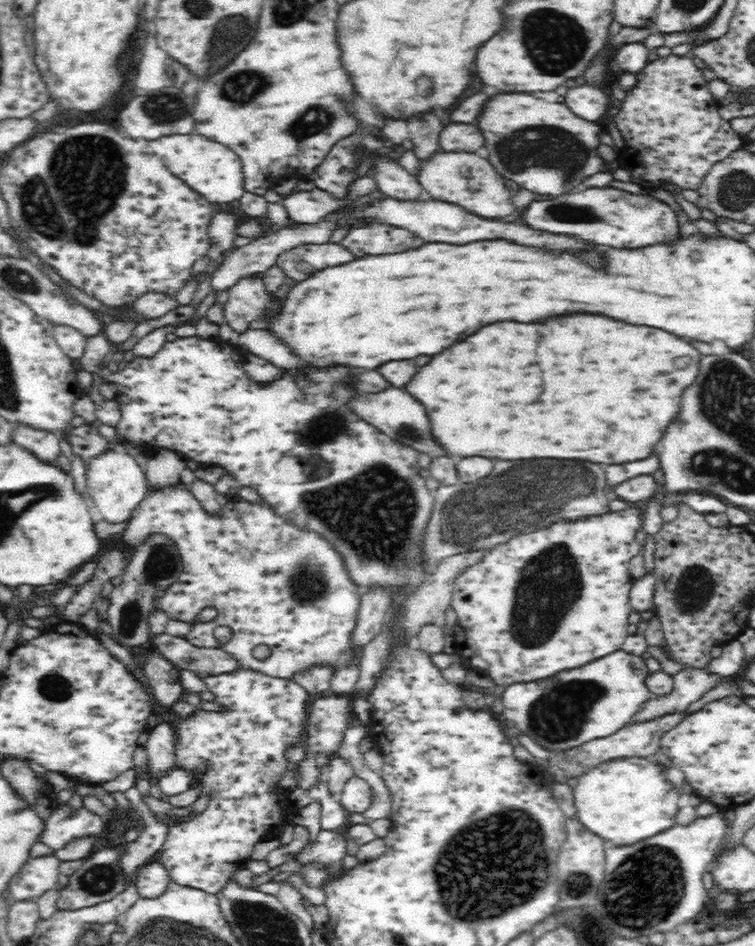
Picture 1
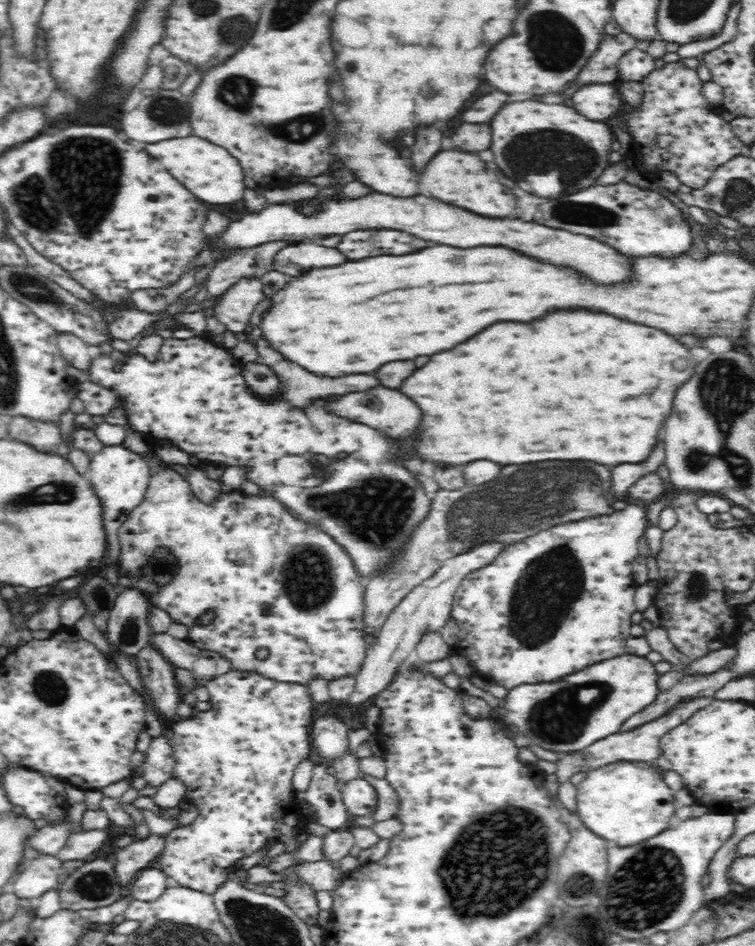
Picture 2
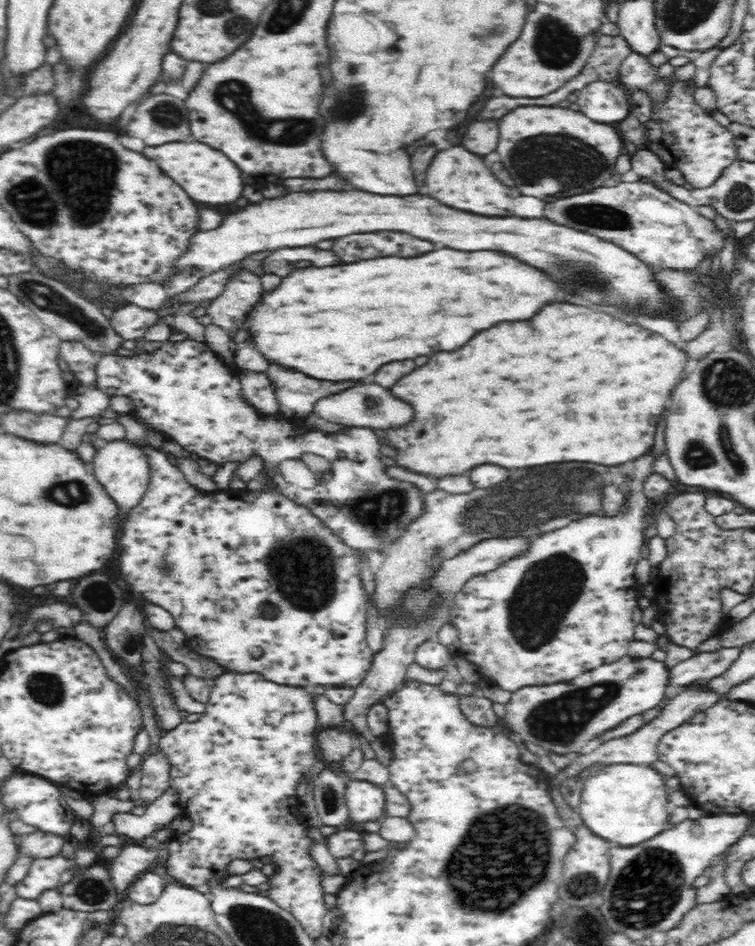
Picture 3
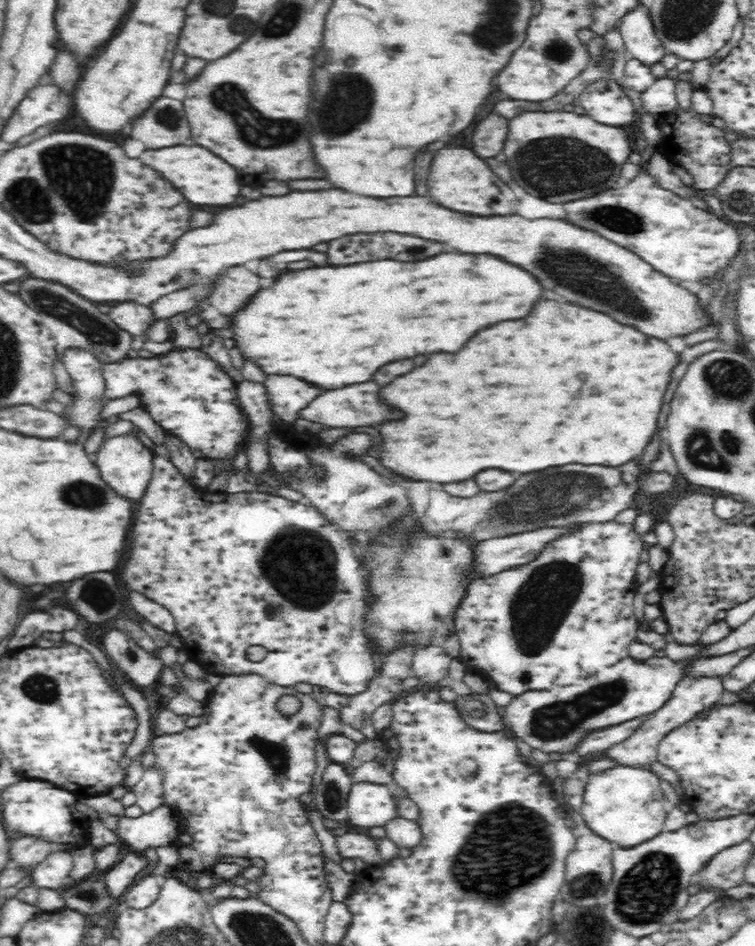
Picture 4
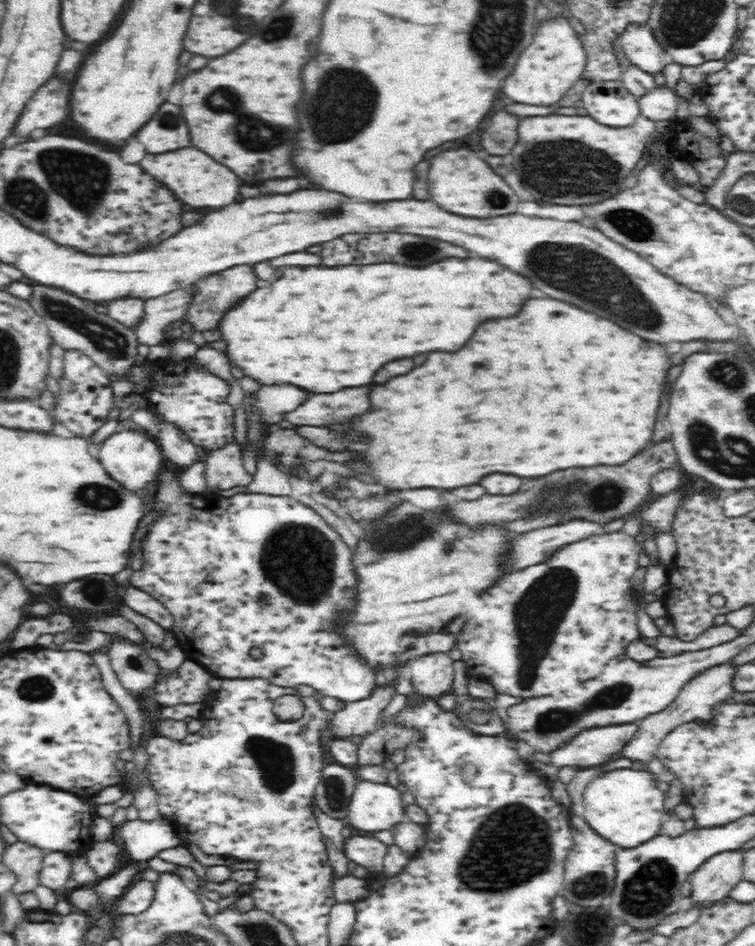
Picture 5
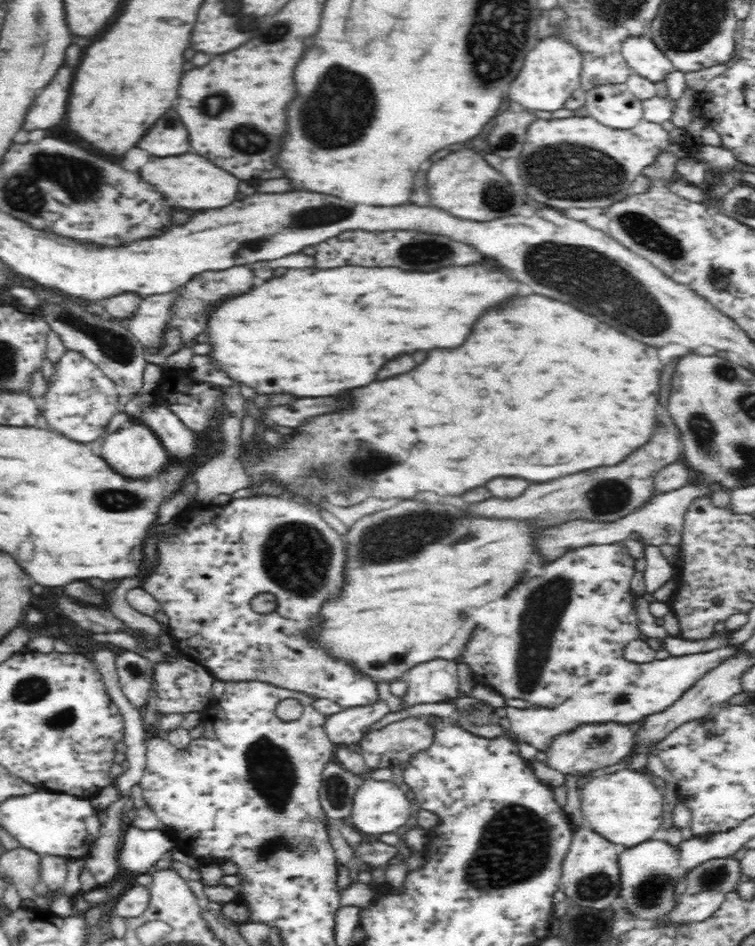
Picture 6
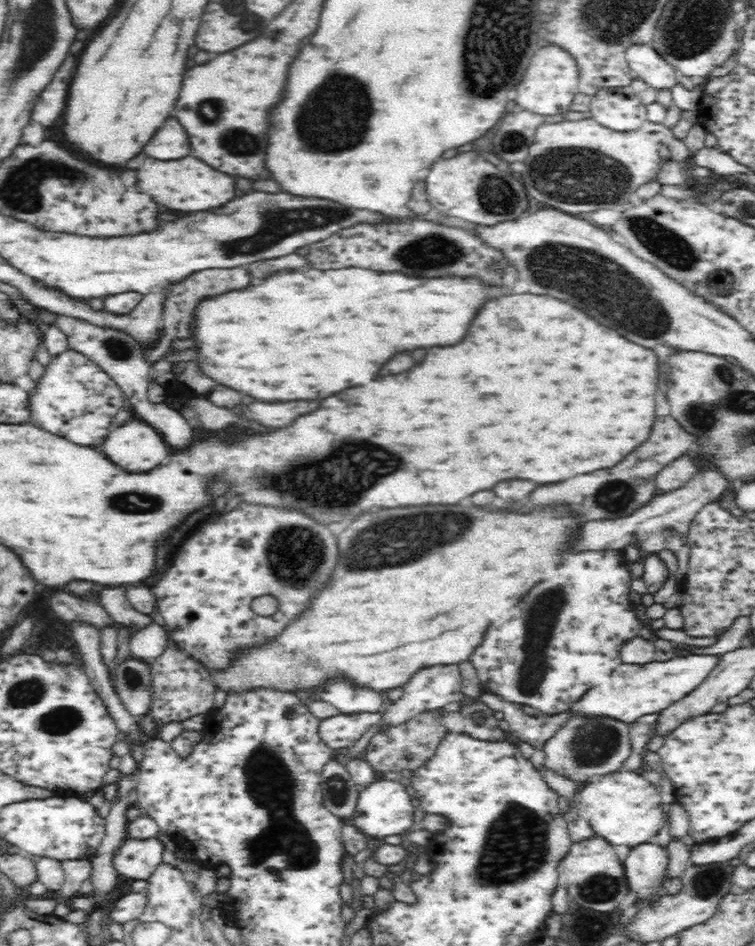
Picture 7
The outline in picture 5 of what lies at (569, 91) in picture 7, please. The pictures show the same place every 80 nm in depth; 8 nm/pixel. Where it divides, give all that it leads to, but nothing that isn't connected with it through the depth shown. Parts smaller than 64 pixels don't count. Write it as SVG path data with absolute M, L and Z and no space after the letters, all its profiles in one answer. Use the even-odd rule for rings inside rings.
M565 14L558 18L544 19L536 28L534 44L524 50L524 56L520 58L514 74L504 82L502 92L510 100L531 106L556 107L564 99L566 92L580 80L586 57L581 40L568 23L568 18Z

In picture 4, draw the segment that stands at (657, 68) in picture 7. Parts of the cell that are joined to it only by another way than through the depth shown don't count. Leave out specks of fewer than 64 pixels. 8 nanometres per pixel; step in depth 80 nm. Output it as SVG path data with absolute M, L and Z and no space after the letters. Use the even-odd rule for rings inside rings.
M646 6L628 12L622 18L619 31L624 39L627 58L638 60L650 69L663 62L667 53L656 37Z

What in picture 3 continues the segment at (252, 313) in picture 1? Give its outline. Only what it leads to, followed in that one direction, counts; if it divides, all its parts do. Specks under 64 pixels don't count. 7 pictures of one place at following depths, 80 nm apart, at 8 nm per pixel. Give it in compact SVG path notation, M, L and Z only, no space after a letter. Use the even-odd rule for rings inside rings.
M249 269L232 272L223 291L206 307L206 315L212 324L220 326L221 330L238 328L244 322L246 312L256 304L256 300L260 300L260 278L260 274L252 273Z

